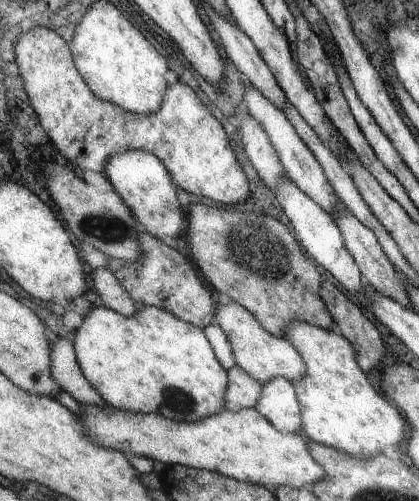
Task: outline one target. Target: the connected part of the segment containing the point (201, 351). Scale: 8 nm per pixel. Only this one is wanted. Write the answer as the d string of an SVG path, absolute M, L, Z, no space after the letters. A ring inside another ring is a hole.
M136 302L136 304L138 314L128 316L128 318L126 318L126 316L120 316L118 311L112 309L108 310L104 305L102 308L92 307L92 310L90 310L90 307L87 307L85 308L87 313L83 317L83 325L77 328L74 334L72 334L75 353L82 372L85 374L88 382L98 391L98 394L102 395L105 404L115 409L127 410L133 413L150 414L150 412L154 412L154 414L160 414L160 416L170 418L170 420L176 420L176 422L190 423L196 422L196 420L201 421L202 418L206 418L206 416L210 416L210 414L214 414L214 412L222 412L222 408L225 406L225 390L228 388L229 375L228 371L224 370L220 362L218 362L215 352L212 350L211 344L203 329L178 318L177 315L172 314L162 307L145 305L138 302Z

